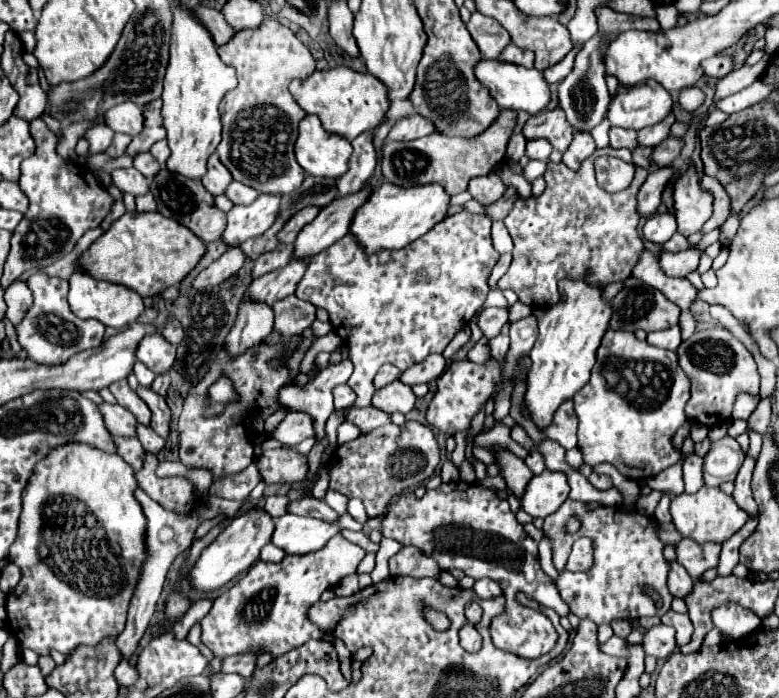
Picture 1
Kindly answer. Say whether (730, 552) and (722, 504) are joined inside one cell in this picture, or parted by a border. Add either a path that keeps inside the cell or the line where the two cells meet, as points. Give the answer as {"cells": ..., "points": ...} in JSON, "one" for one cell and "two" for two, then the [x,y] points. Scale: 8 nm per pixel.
{"cells":"two","points":[[722,544],[739,531],[750,518]]}

